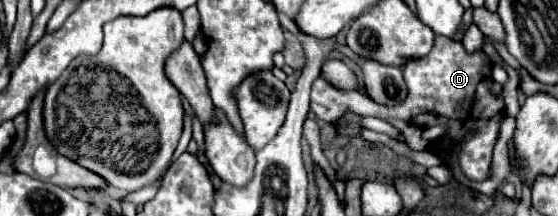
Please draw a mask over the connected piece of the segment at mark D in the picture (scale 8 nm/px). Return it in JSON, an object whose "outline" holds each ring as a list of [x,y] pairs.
{"outline":[[[435,37],[435,45],[429,55],[421,59],[413,59],[405,65],[403,75],[409,87],[409,95],[401,105],[383,107],[373,103],[367,95],[359,91],[333,91],[325,79],[315,79],[311,89],[311,111],[317,119],[333,123],[345,111],[355,111],[357,115],[371,115],[379,119],[401,119],[411,125],[425,127],[445,127],[445,135],[433,141],[431,151],[441,159],[441,165],[453,169],[453,143],[459,145],[457,163],[461,173],[471,181],[483,181],[489,173],[491,151],[499,139],[501,121],[505,119],[505,101],[503,93],[493,93],[493,77],[491,69],[487,69],[489,57],[483,49],[467,53],[461,41],[451,37]]]}

